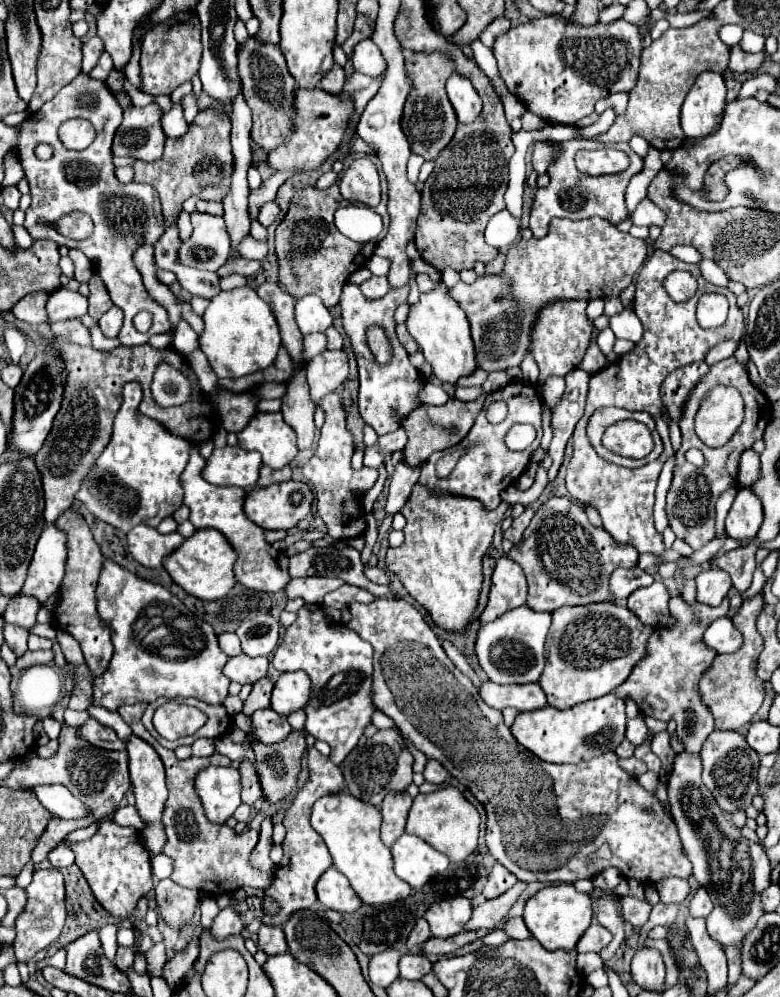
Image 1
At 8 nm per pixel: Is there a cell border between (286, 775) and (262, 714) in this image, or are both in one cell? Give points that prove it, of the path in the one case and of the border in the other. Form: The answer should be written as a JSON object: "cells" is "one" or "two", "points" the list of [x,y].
{"cells":"two","points":[[251,738],[257,738],[259,741],[262,741],[266,744],[273,744],[279,743],[279,741],[286,739],[292,732]]}

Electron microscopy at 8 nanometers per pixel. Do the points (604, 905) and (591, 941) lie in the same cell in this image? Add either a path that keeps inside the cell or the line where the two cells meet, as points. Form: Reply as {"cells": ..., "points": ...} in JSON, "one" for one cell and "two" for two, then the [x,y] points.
{"cells":"two","points":[[593,921],[597,922],[599,925],[602,925],[603,927],[605,927],[606,930],[609,930],[612,933],[612,941],[599,954]]}

